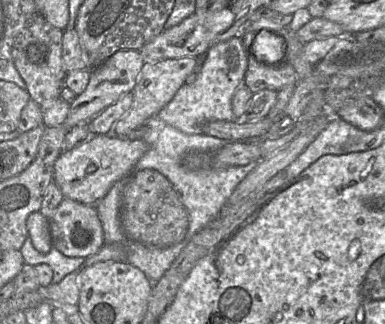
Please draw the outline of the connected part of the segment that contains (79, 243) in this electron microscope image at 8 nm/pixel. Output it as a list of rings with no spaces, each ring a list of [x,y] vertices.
[[[64,197],[48,219],[53,246],[69,257],[88,257],[105,244],[95,205]]]

